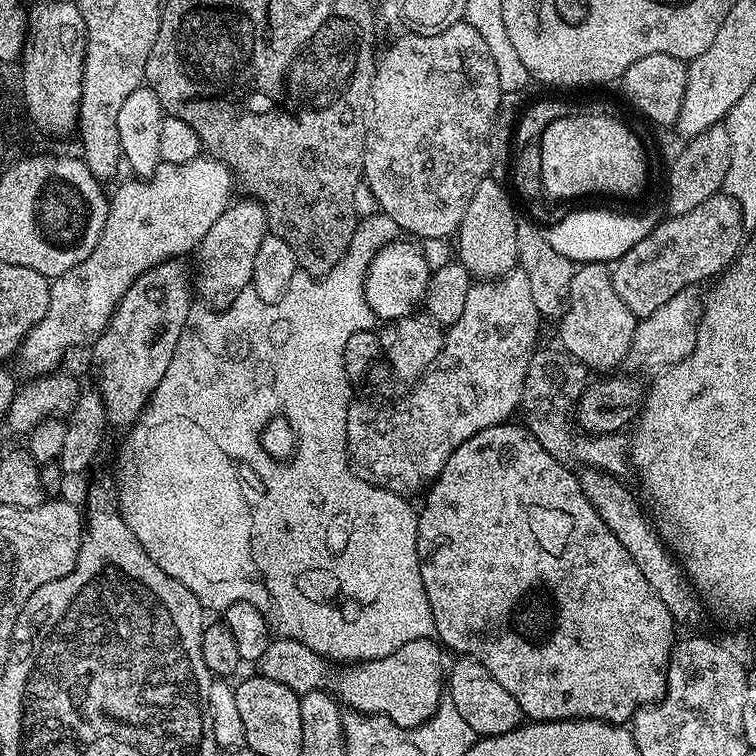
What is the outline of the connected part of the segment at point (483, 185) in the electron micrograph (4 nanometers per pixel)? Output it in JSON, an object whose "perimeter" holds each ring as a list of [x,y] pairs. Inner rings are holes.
{"perimeter":[[[495,178],[478,182],[478,190],[474,190],[474,198],[470,198],[470,206],[466,206],[466,214],[462,214],[460,231],[455,237],[459,263],[466,266],[470,275],[480,280],[496,280],[500,276],[505,276],[508,272],[514,271],[520,262],[518,217],[516,217],[516,208],[512,205],[513,197],[509,189],[505,188]]]}

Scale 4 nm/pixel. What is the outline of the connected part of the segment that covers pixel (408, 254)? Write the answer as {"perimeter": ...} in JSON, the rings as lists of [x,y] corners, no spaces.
{"perimeter":[[[397,238],[378,250],[378,254],[370,262],[368,272],[364,276],[364,293],[373,317],[387,322],[403,316],[413,315],[424,302],[428,289],[430,265],[427,256],[408,238]]]}

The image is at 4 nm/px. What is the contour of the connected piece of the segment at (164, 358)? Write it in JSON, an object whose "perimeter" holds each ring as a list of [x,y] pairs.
{"perimeter":[[[167,260],[165,264],[159,264],[143,272],[132,283],[130,290],[126,290],[122,302],[118,302],[106,330],[102,330],[96,343],[91,345],[92,364],[96,367],[94,388],[106,406],[106,418],[113,429],[131,429],[139,420],[140,413],[154,394],[158,382],[162,382],[162,374],[166,374],[170,358],[174,358],[174,346],[178,346],[178,338],[182,338],[182,330],[188,321],[188,311],[194,306],[194,296],[190,291],[190,272],[188,276],[187,270],[180,264],[183,263]]]}

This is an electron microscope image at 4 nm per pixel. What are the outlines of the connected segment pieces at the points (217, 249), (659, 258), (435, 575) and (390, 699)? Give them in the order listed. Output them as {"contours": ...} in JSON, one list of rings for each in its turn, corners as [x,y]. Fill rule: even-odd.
{"contours":[[[[240,198],[229,204],[222,218],[218,218],[214,226],[210,226],[198,249],[200,273],[197,276],[195,273],[194,288],[198,296],[200,291],[200,296],[204,299],[201,301],[212,306],[227,306],[239,292],[249,287],[254,274],[254,258],[258,254],[258,246],[262,246],[267,235],[268,219],[263,206],[257,200]]],[[[723,194],[706,198],[702,206],[694,206],[694,210],[686,210],[686,214],[669,215],[667,219],[660,220],[645,240],[638,242],[625,256],[611,265],[614,290],[618,290],[618,298],[626,302],[626,310],[633,312],[637,318],[654,314],[654,310],[658,310],[658,306],[663,306],[665,302],[670,302],[670,298],[674,298],[678,290],[700,286],[703,285],[703,280],[711,281],[719,277],[736,259],[746,239],[744,216],[738,202]]],[[[516,422],[495,424],[486,430],[478,430],[474,438],[462,442],[454,454],[442,466],[438,478],[427,489],[428,501],[419,509],[418,558],[422,570],[422,586],[430,602],[430,623],[436,627],[435,635],[445,649],[453,648],[460,656],[471,656],[482,662],[486,670],[509,694],[514,694],[521,713],[529,721],[546,720],[602,720],[605,724],[627,725],[640,708],[658,704],[668,689],[668,663],[672,657],[674,639],[672,631],[678,628],[670,610],[666,610],[662,598],[650,590],[638,562],[626,554],[626,546],[614,538],[614,534],[602,522],[602,518],[590,506],[586,494],[582,494],[577,473],[571,467],[554,459],[545,448],[533,440],[528,429]]],[[[416,636],[386,658],[339,664],[310,650],[310,646],[302,646],[302,642],[274,638],[262,658],[254,662],[254,668],[259,675],[270,678],[270,682],[282,682],[282,686],[290,686],[297,694],[328,691],[341,705],[349,704],[351,711],[363,712],[365,716],[385,716],[403,728],[417,728],[436,715],[446,692],[446,652],[432,640]]]]}

